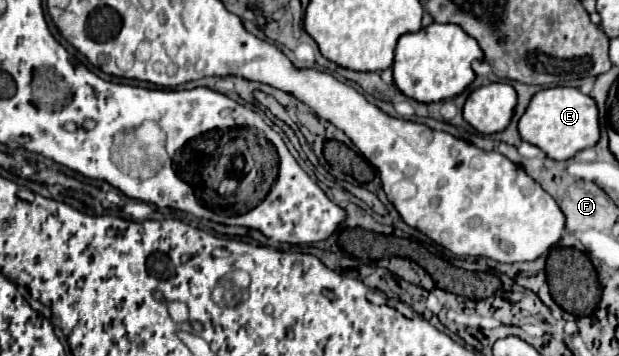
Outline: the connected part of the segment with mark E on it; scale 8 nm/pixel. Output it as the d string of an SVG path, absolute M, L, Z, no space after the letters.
M568 86L546 88L532 96L524 116L518 122L518 132L522 140L542 148L552 160L570 160L580 150L598 144L600 140L598 106L594 98L582 94L578 88L568 88Z

